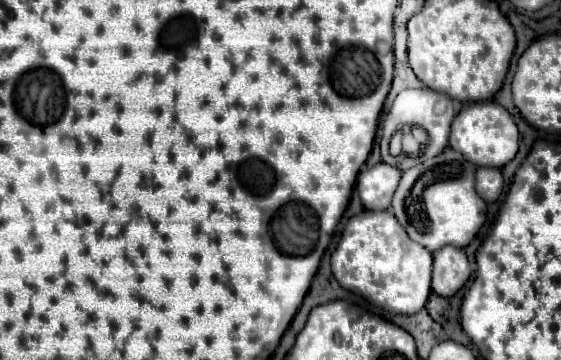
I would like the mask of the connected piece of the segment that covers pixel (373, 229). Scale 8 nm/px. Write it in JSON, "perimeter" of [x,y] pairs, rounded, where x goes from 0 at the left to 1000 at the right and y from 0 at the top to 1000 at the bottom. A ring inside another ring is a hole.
{"perimeter":[[[649,583],[620,611],[592,706],[592,761],[610,800],[645,817],[690,867],[742,872],[766,822],[770,706],[727,661],[699,589]]]}

